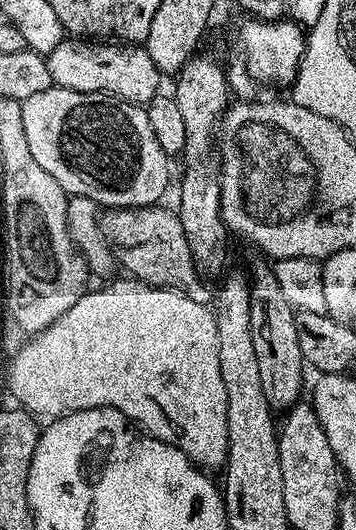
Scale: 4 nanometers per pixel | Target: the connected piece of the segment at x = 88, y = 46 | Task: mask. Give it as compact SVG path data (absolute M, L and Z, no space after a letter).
M64 37L56 49L46 56L46 65L53 86L80 93L115 95L129 103L145 105L159 94L160 76L145 46L117 41L91 41L86 37Z

